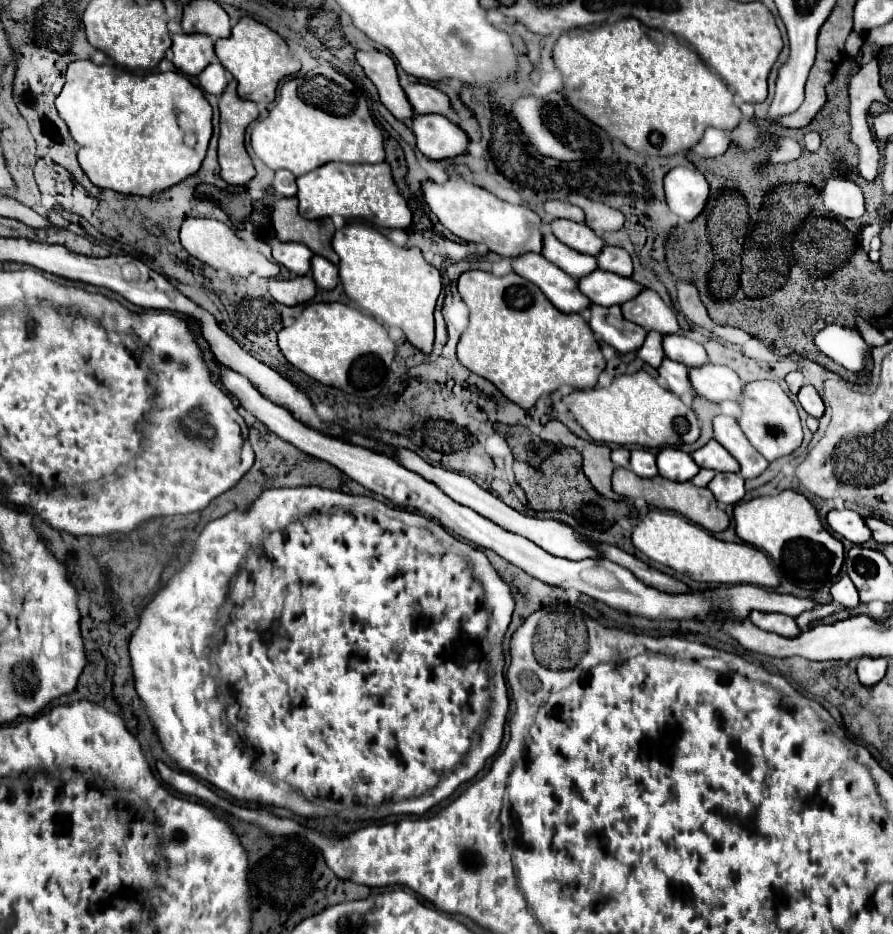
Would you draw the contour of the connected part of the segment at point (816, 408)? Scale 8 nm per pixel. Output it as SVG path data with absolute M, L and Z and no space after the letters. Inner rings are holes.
M803 386L801 390L799 390L799 394L797 394L797 398L799 398L799 404L803 406L803 410L809 414L809 416L813 416L813 418L821 418L823 416L823 400L821 400L821 396L817 394L817 390L813 388L813 386Z

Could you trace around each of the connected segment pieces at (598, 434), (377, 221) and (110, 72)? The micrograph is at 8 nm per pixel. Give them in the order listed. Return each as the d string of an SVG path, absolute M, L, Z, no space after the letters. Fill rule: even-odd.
M645 370L617 376L607 388L575 390L563 398L563 404L595 442L663 448L691 444L699 438L695 412L687 408L673 392L661 388L657 380Z
M329 162L297 178L299 212L307 220L325 216L343 216L347 220L365 220L379 228L407 228L411 224L411 210L399 188L393 182L387 162L381 164L345 164Z
M75 60L67 68L67 80L55 106L59 116L67 122L73 140L79 144L79 164L83 172L95 186L121 194L151 196L195 174L211 138L211 104L181 72L133 74L117 66L97 66L91 60Z

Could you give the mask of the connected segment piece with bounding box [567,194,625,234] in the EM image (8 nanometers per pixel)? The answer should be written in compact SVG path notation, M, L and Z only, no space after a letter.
M571 194L571 196L567 196L567 200L571 204L577 204L585 212L585 224L589 228L593 228L597 234L603 234L607 230L619 230L625 222L625 216L619 210L615 210L603 202L593 202L579 194Z

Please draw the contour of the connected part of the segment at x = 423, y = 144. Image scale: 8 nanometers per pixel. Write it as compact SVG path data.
M439 114L415 116L409 124L417 138L417 148L431 160L445 160L467 154L469 138L451 120Z

